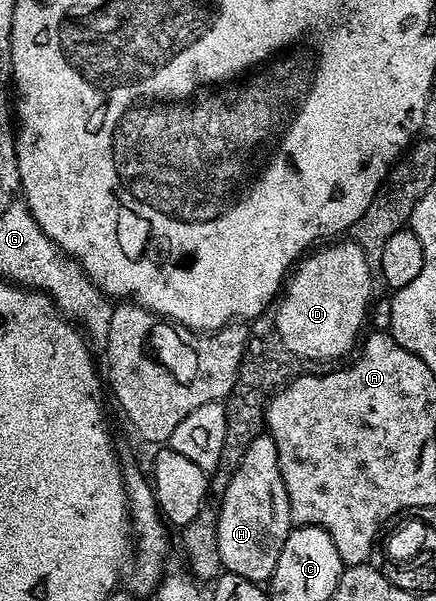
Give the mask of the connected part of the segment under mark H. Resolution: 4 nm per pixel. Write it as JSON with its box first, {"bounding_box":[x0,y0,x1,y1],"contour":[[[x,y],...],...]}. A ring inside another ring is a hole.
{"bounding_box":[217,432,294,584],"contour":[[[267,432],[260,433],[256,439],[250,441],[250,446],[246,448],[245,455],[242,456],[241,463],[238,464],[219,504],[217,544],[223,569],[257,584],[267,583],[278,564],[278,556],[282,556],[282,544],[286,544],[288,534],[294,528],[286,496],[286,484],[282,484],[282,472],[278,468],[278,448]]]}

